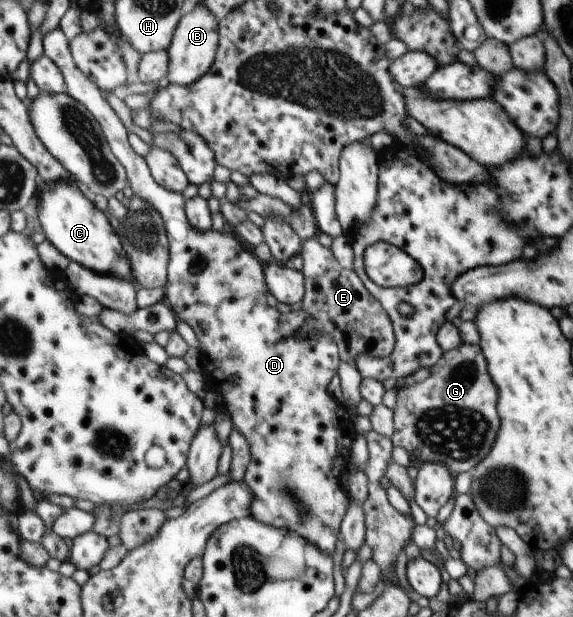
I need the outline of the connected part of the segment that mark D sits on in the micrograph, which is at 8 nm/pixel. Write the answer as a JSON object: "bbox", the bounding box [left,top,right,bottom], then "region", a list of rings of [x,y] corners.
{"bbox":[44,26,353,555],"region":[[[59,26],[47,33],[44,38],[45,53],[52,57],[64,69],[68,80],[68,93],[81,100],[95,114],[105,129],[105,135],[111,143],[115,155],[127,168],[133,195],[143,197],[153,203],[157,211],[165,217],[169,237],[172,241],[172,265],[170,266],[169,285],[166,300],[174,307],[177,317],[185,321],[199,339],[201,359],[200,373],[207,385],[215,393],[221,393],[224,411],[231,417],[232,429],[237,429],[251,449],[251,461],[247,465],[243,483],[253,491],[253,519],[260,520],[273,527],[295,531],[304,536],[309,543],[321,547],[331,555],[340,538],[341,519],[347,511],[349,499],[341,489],[341,473],[347,469],[353,434],[350,432],[347,407],[329,393],[327,385],[339,373],[340,351],[333,335],[311,335],[300,339],[301,327],[309,315],[305,311],[279,313],[269,307],[265,293],[267,287],[263,281],[263,267],[257,257],[245,249],[231,230],[221,233],[215,229],[197,231],[188,219],[187,201],[182,193],[163,187],[153,175],[146,157],[139,155],[131,141],[129,131],[117,111],[107,101],[103,89],[91,81],[79,69],[71,49],[71,40]]]}

